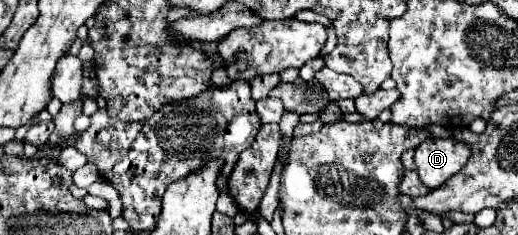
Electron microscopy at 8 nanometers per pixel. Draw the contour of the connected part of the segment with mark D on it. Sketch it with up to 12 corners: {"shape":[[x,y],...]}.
{"shape":[[427,138],[415,148],[425,186],[443,186],[469,160],[453,138]]}

